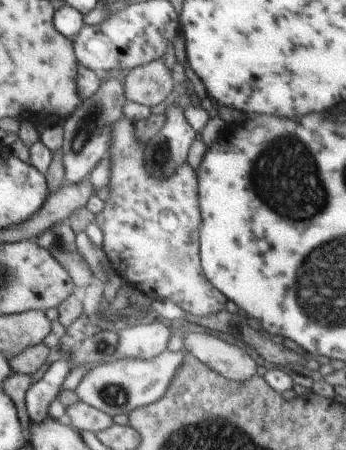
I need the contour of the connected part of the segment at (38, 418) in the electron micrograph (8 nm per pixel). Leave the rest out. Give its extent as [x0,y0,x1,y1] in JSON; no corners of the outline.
[26,350,73,424]

